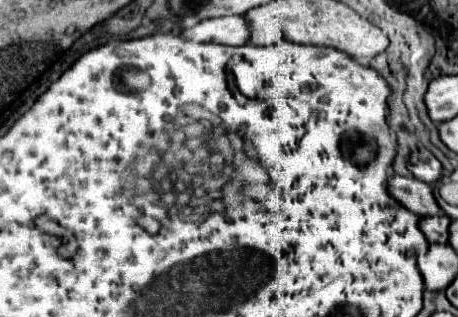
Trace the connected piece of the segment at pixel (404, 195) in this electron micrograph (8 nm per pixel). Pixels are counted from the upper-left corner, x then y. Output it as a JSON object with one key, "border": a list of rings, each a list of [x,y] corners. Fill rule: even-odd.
{"border":[[[390,174],[388,178],[388,194],[398,202],[404,204],[416,216],[436,216],[442,214],[440,206],[432,196],[432,186],[420,182],[416,178],[404,178],[398,174]]]}

